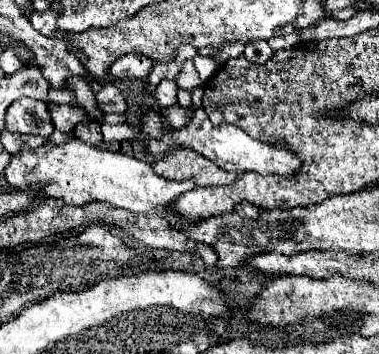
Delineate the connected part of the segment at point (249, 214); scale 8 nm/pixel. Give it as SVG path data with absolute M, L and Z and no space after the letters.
M239 202L239 206L235 206L235 212L241 218L251 218L251 220L255 220L259 216L259 208L253 206L251 202Z

